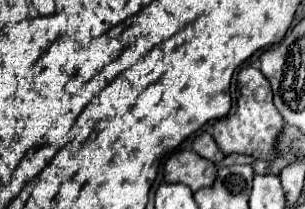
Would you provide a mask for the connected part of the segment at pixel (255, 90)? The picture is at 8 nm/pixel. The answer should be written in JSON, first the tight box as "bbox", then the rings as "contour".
{"bbox":[212,66,284,160],"contour":[[[252,66],[242,68],[236,76],[236,82],[238,82],[236,112],[226,118],[216,120],[212,136],[224,154],[238,152],[238,154],[254,156],[258,160],[272,160],[276,156],[276,150],[274,150],[276,140],[278,140],[280,132],[284,130],[284,118],[272,104],[270,82],[264,78],[264,74],[260,70],[256,70]]]}

